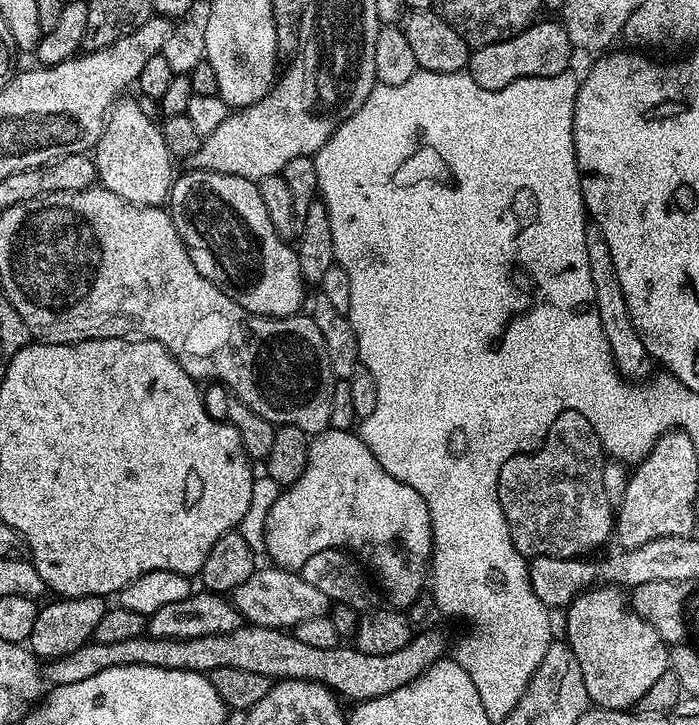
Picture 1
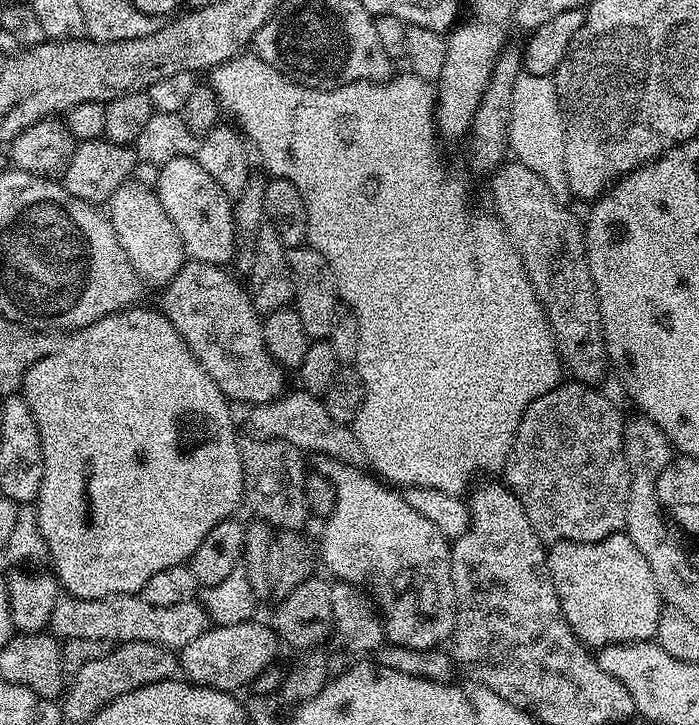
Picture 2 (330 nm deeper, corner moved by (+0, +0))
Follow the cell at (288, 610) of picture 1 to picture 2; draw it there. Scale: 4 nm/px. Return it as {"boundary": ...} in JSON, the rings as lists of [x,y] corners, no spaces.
{"boundary":[[[64,594],[54,606],[48,622],[51,635],[61,641],[70,638],[94,638],[116,644],[150,642],[173,650],[179,650],[194,642],[194,638],[207,632],[209,627],[209,612],[199,599],[181,598],[174,606],[150,606],[150,602],[143,600],[139,594],[107,596],[93,600]]]}

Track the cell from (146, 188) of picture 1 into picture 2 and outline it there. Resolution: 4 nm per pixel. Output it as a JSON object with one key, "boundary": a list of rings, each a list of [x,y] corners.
{"boundary":[[[135,182],[123,184],[106,202],[106,215],[112,221],[114,234],[118,234],[118,242],[130,262],[133,272],[145,285],[168,284],[178,274],[178,270],[186,262],[184,243],[178,238],[178,230],[174,230],[174,222],[170,222],[170,214],[162,206],[159,196],[151,187]]]}

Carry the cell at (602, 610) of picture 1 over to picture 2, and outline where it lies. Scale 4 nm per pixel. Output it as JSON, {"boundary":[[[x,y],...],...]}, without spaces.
{"boundary":[[[615,532],[598,542],[585,544],[558,540],[547,549],[547,554],[548,573],[560,599],[562,614],[583,644],[599,650],[608,644],[633,644],[635,640],[652,640],[655,637],[662,597],[658,582],[654,582],[654,570],[650,570],[650,562],[642,558],[642,550],[630,542],[628,535]]]}

